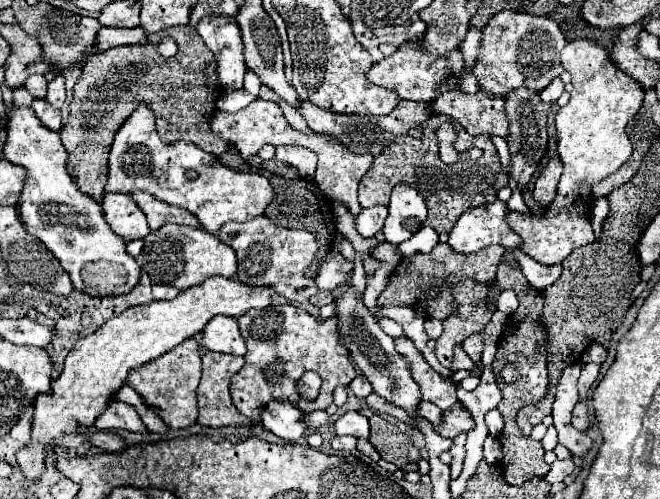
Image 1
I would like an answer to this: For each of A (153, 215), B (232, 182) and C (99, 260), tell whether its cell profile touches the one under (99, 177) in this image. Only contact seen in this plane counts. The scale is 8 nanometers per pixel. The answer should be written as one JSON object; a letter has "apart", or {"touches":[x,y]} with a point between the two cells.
{"A":"apart","B":{"touches":[118,128]},"C":{"touches":[72,174]}}

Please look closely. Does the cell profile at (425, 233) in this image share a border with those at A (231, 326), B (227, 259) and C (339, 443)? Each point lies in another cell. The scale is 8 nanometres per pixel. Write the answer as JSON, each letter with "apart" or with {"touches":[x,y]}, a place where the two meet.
{"A":"apart","B":"apart","C":"apart"}

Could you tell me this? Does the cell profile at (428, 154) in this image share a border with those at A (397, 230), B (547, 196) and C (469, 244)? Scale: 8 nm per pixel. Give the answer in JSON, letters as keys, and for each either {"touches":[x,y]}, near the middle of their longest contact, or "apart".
{"A":{"touches":[418,191]},"B":"apart","C":{"touches":[467,209]}}

